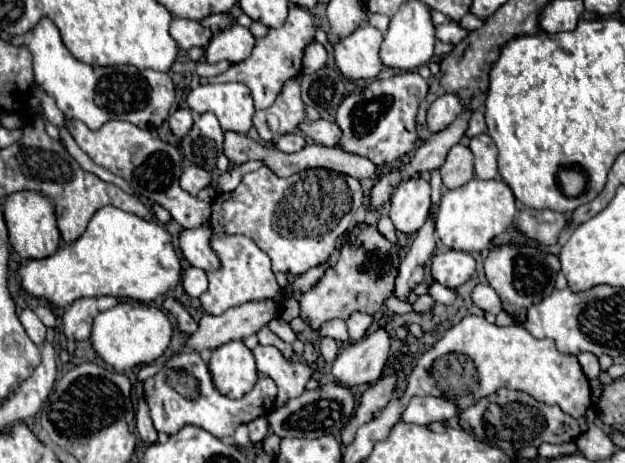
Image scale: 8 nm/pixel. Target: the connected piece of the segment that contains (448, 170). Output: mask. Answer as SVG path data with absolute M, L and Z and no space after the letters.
M456 144L440 168L440 174L446 188L458 188L470 182L474 178L474 156L470 148Z

